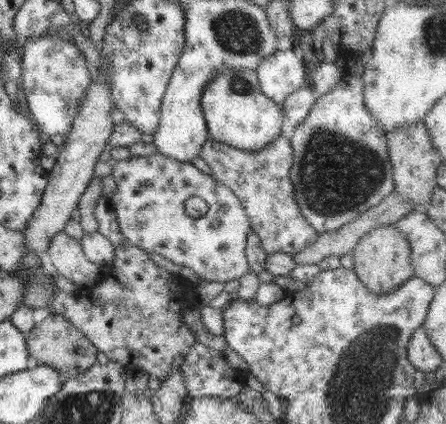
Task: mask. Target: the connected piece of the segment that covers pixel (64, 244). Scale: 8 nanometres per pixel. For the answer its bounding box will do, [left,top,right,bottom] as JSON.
[47,232,102,287]

